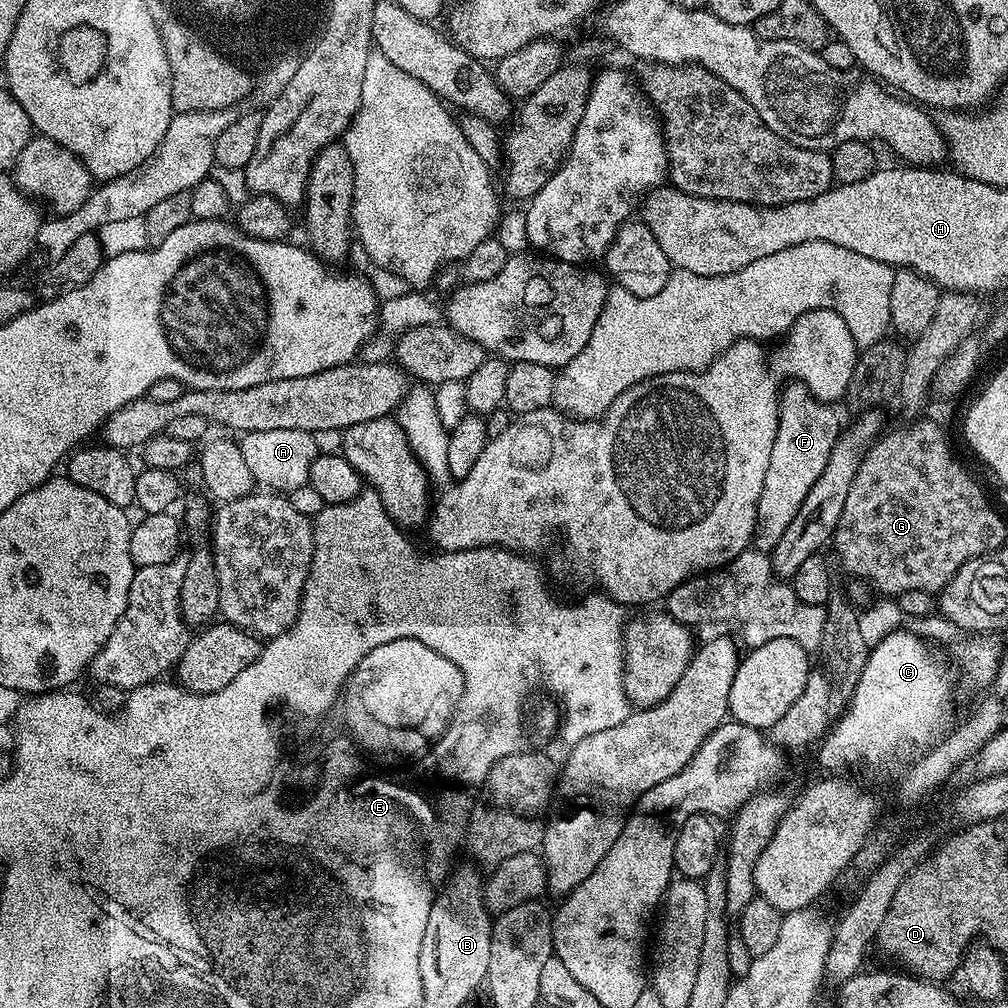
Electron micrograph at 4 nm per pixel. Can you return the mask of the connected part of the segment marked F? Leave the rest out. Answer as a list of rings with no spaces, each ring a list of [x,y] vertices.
[[[788,382],[780,393],[780,417],[778,434],[774,438],[774,450],[770,450],[770,466],[766,469],[766,482],[758,498],[754,544],[757,549],[770,550],[786,534],[786,526],[794,522],[794,514],[802,510],[802,502],[810,494],[814,482],[818,482],[826,462],[830,462],[830,450],[840,437],[842,423],[836,417],[837,409],[823,404],[799,382]]]

